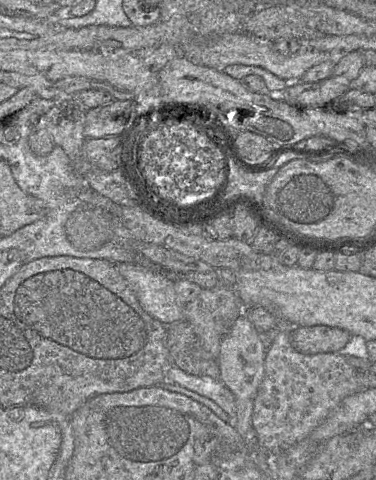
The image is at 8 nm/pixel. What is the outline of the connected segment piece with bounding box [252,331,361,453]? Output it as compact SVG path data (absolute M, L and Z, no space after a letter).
M281 331L266 352L264 376L253 406L252 423L259 444L277 453L305 439L345 397L360 389L358 372L347 363L342 353L302 354L293 348L291 332Z

